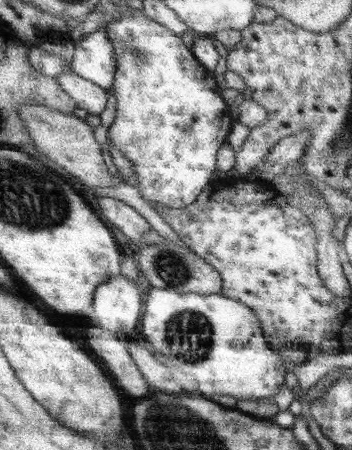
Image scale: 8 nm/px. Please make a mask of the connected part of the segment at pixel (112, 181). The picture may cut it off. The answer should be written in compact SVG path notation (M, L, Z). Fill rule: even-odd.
M25 104L18 113L25 121L26 130L30 138L34 140L36 150L54 163L58 163L64 172L70 173L90 188L108 189L108 187L116 187L123 182L122 174L118 177L110 175L104 155L100 151L100 145L94 139L95 127L90 127L89 121L83 121L74 115L62 114L44 105Z

